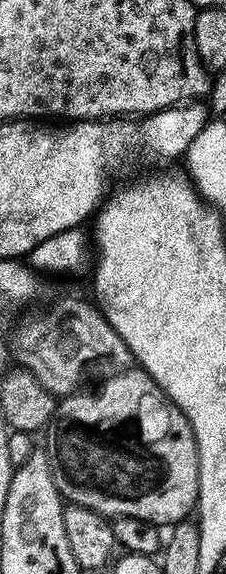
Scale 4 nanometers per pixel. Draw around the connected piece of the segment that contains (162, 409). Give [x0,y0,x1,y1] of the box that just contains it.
[46,368,200,528]

